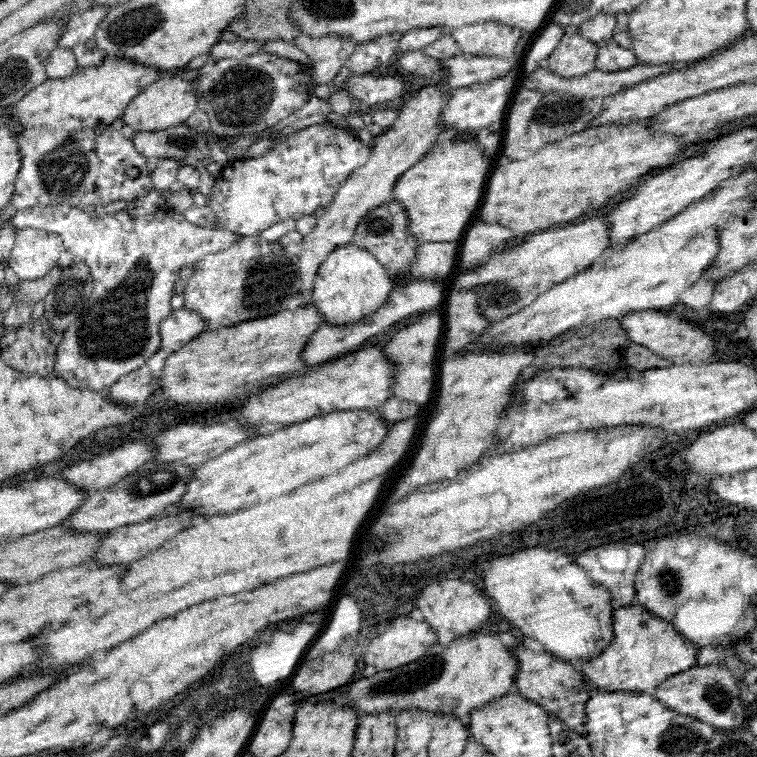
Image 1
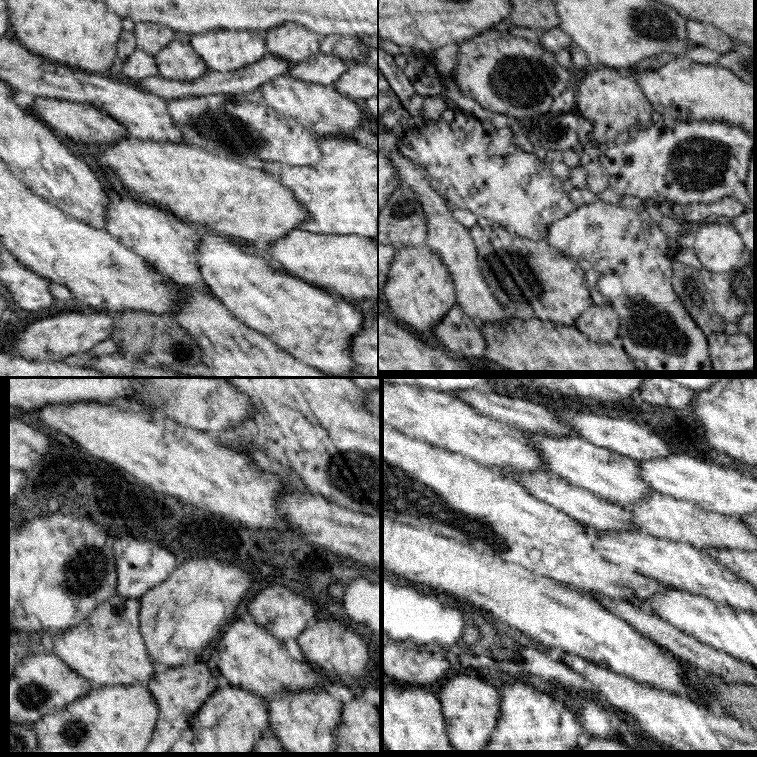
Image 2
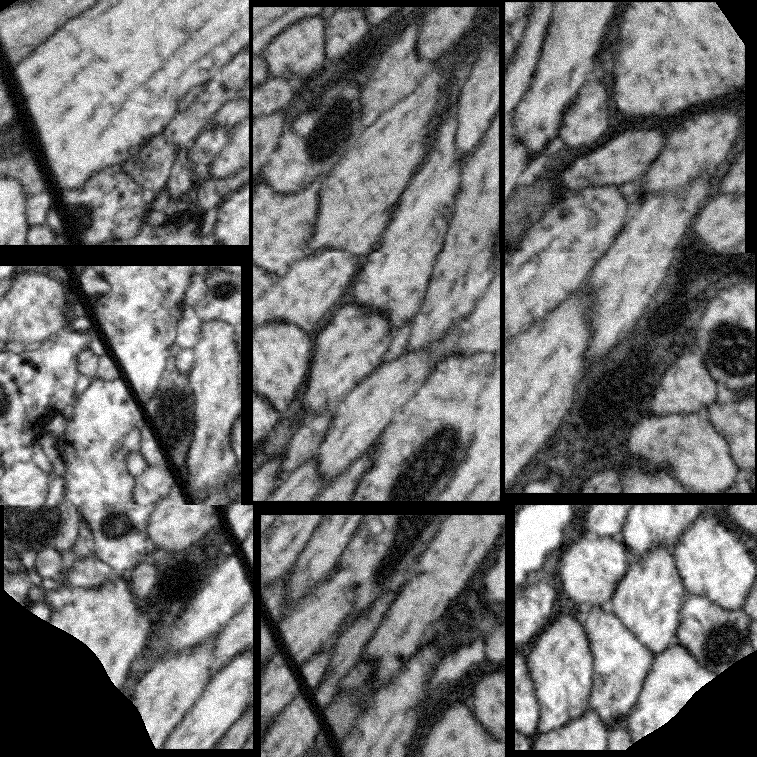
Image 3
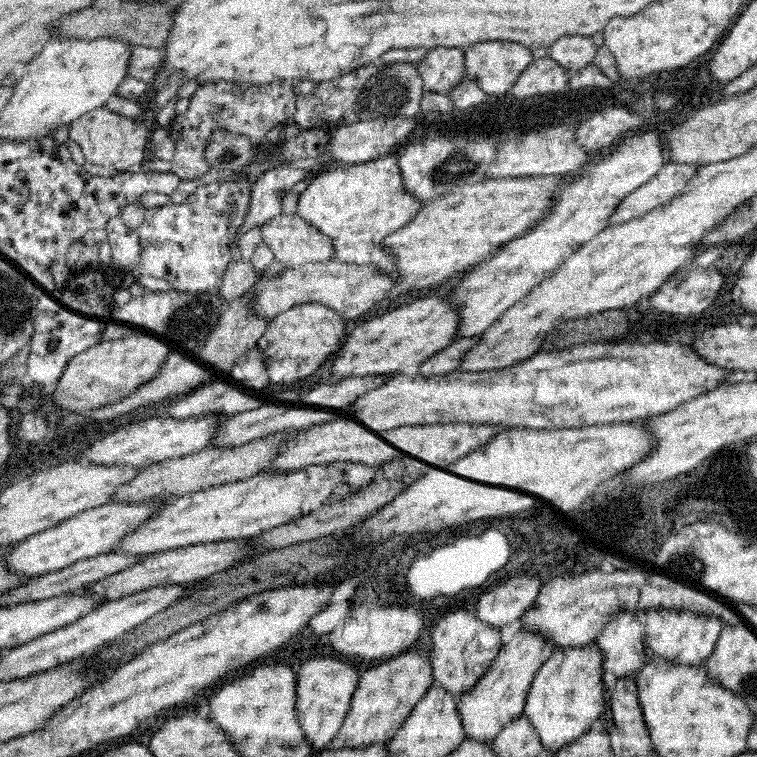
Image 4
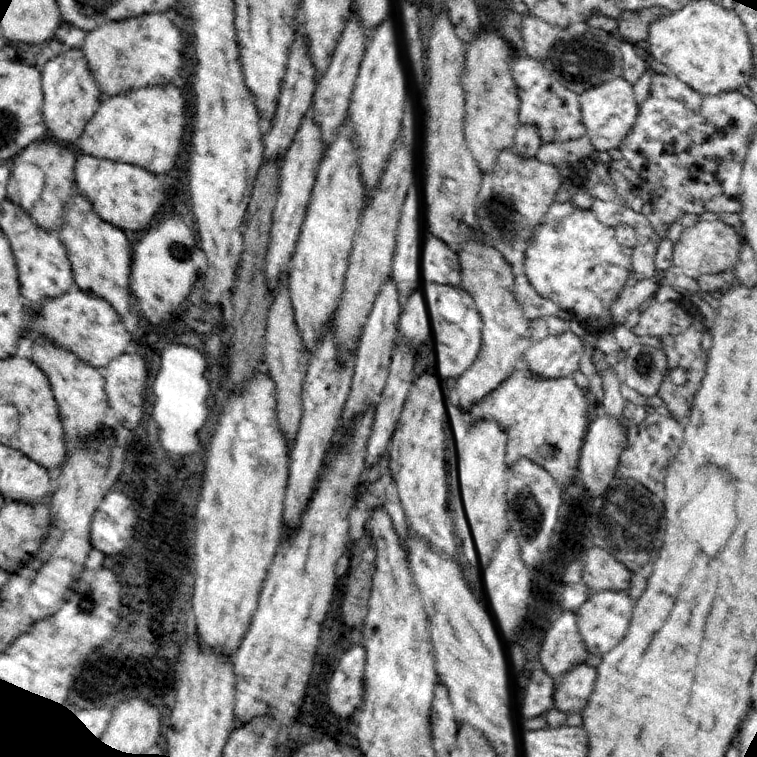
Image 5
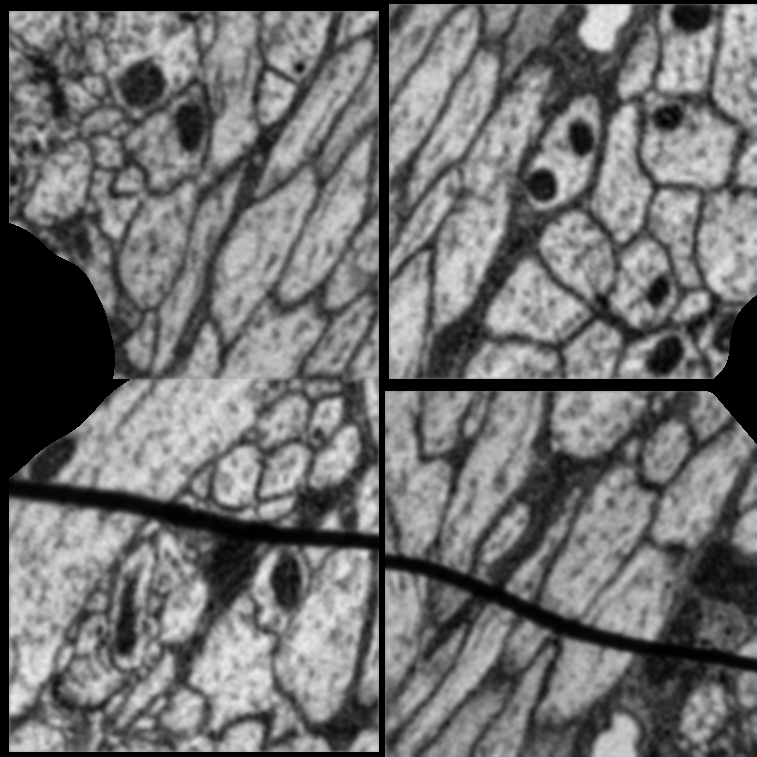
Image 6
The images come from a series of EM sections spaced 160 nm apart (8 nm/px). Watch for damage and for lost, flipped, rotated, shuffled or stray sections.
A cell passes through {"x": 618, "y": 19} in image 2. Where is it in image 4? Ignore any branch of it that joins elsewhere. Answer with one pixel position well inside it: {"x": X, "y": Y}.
{"x": 66, "y": 80}

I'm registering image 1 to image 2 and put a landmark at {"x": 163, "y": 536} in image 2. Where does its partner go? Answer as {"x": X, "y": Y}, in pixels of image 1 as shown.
{"x": 591, "y": 537}

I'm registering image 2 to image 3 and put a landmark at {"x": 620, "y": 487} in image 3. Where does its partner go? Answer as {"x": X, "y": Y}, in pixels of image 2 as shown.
{"x": 246, "y": 611}

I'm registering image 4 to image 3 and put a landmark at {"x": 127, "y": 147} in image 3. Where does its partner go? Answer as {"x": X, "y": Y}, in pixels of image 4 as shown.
{"x": 313, "y": 62}

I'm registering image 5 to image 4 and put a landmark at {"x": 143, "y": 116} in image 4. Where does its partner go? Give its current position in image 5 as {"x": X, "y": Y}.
{"x": 716, "y": 297}

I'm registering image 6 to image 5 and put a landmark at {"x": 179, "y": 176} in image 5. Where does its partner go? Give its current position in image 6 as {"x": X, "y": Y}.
{"x": 513, "y": 260}

